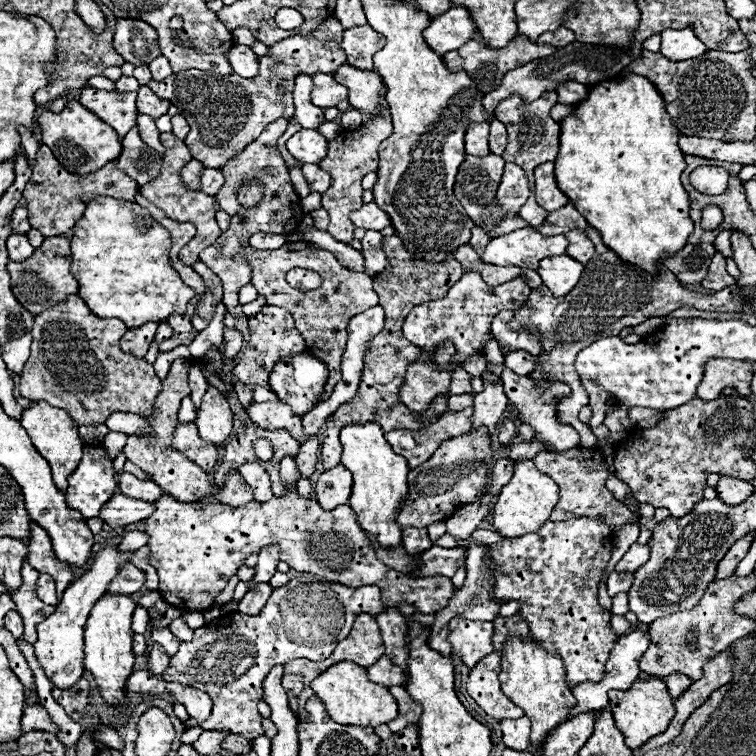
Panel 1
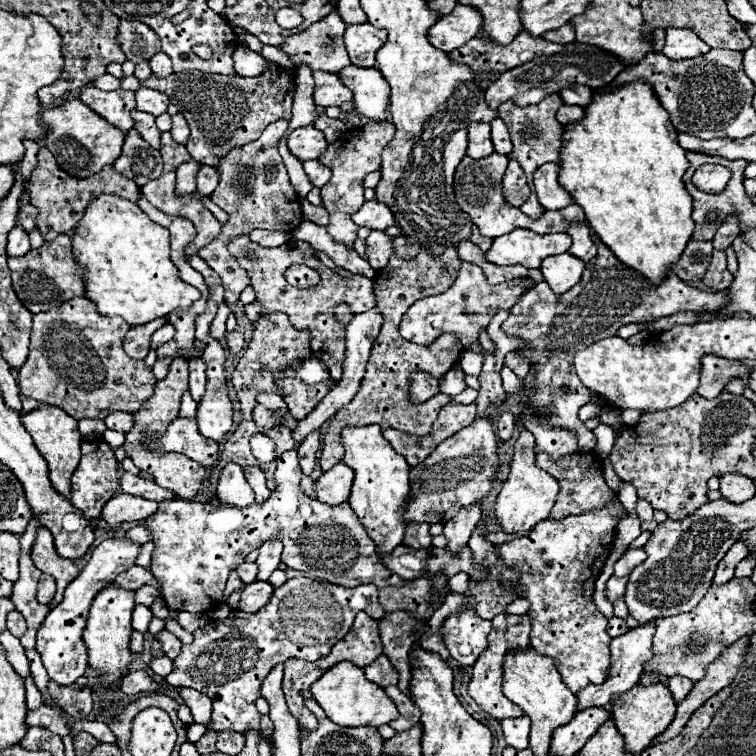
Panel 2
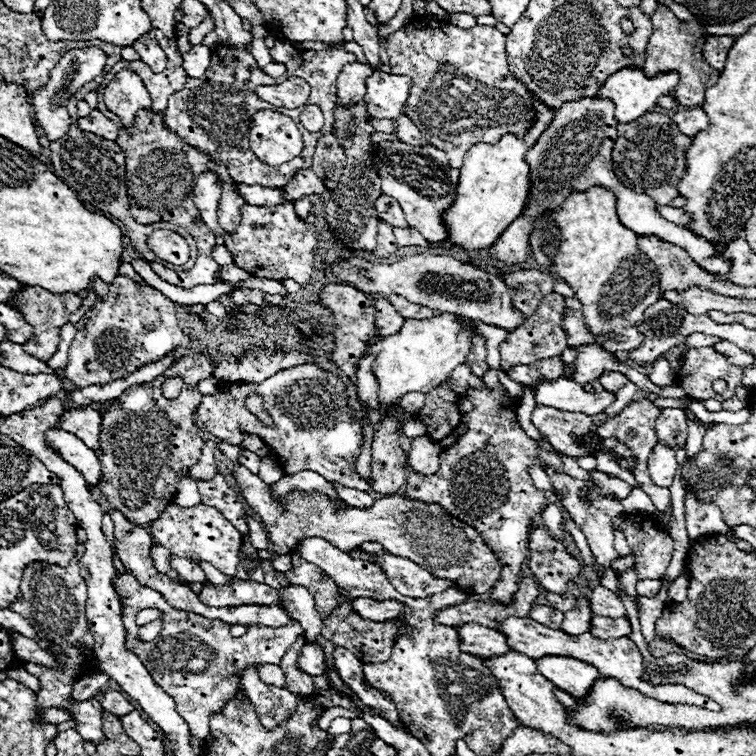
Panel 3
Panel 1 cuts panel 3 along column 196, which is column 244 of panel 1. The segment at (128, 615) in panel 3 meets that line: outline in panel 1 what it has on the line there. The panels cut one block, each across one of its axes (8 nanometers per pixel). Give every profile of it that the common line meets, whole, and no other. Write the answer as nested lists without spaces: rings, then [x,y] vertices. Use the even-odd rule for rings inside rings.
[[[312,576],[294,578],[284,588],[272,592],[258,616],[230,612],[196,628],[194,640],[180,642],[178,652],[170,656],[162,680],[180,680],[180,684],[196,686],[214,700],[208,720],[199,725],[204,730],[228,730],[246,740],[254,740],[264,734],[256,704],[262,700],[262,682],[268,670],[296,658],[324,660],[336,642],[348,636],[358,612],[376,616],[380,608],[384,604],[380,600],[380,588],[374,584],[348,588],[344,584],[320,584]]]

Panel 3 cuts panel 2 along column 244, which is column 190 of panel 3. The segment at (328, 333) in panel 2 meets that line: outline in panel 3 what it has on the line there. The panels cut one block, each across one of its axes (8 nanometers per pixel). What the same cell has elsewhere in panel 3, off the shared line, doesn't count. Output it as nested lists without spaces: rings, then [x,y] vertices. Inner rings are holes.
[[[78,126],[72,128],[72,132],[68,132],[68,136],[64,136],[64,140],[56,140],[56,142],[50,142],[50,160],[52,160],[52,166],[54,166],[54,174],[64,182],[68,184],[72,190],[78,192],[78,196],[92,204],[94,208],[102,210],[102,212],[108,212],[110,216],[114,216],[116,220],[120,220],[124,224],[124,236],[130,238],[130,244],[142,254],[144,260],[150,260],[150,262],[162,262],[164,266],[176,270],[176,272],[188,272],[192,266],[194,266],[194,260],[196,260],[196,244],[190,246],[190,264],[186,266],[174,266],[174,264],[168,264],[160,258],[156,258],[148,248],[146,248],[146,236],[150,232],[156,230],[154,224],[138,224],[132,214],[130,214],[130,200],[128,200],[128,194],[126,194],[126,166],[124,166],[124,152],[118,148],[116,142],[112,140],[104,140],[102,136],[96,136],[96,134],[82,134]]]

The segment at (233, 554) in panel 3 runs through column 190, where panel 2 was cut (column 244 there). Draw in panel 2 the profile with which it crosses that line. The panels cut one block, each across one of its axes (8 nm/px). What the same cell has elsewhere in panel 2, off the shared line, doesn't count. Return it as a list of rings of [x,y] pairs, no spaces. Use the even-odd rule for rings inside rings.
[[[296,450],[284,452],[276,462],[278,468],[274,478],[278,490],[274,490],[264,504],[236,508],[228,504],[164,500],[160,502],[156,516],[144,520],[144,524],[152,532],[154,542],[152,574],[162,586],[162,596],[170,610],[202,614],[218,608],[218,600],[222,600],[222,590],[226,586],[228,574],[236,570],[236,566],[244,562],[244,558],[252,550],[260,548],[268,538],[282,540],[284,564],[294,570],[308,572],[315,580],[348,588],[360,584],[376,584],[380,590],[378,600],[386,612],[418,610],[422,616],[430,618],[434,610],[438,610],[438,606],[432,606],[432,602],[438,600],[438,596],[432,592],[432,578],[400,580],[400,576],[388,570],[378,560],[376,544],[366,534],[366,528],[358,522],[358,516],[348,504],[330,508],[318,500],[308,498],[300,490],[302,472]]]

